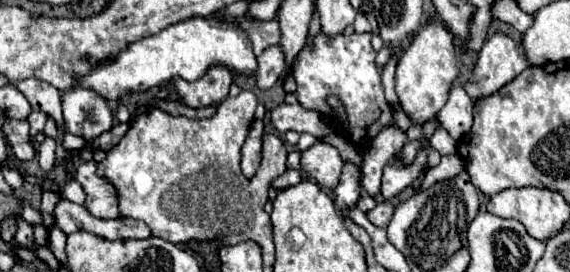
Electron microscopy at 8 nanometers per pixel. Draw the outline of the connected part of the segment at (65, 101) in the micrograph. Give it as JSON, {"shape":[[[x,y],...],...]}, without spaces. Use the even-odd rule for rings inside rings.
{"shape":[[[73,87],[61,95],[63,119],[69,133],[79,135],[87,141],[99,137],[113,127],[113,111],[109,103],[91,89]],[[89,113],[95,115],[95,121],[89,121]]]}

